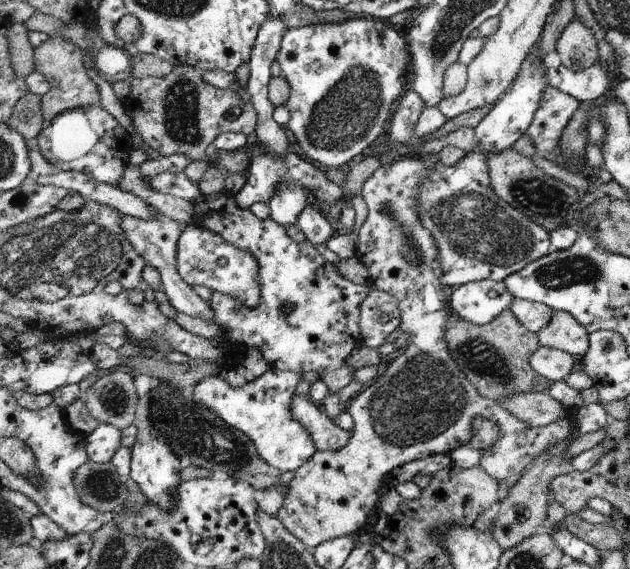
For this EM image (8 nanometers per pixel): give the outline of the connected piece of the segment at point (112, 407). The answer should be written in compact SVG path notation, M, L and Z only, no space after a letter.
M116 370L94 382L84 393L89 412L99 422L129 428L135 422L135 408L140 402L135 378L125 370Z

